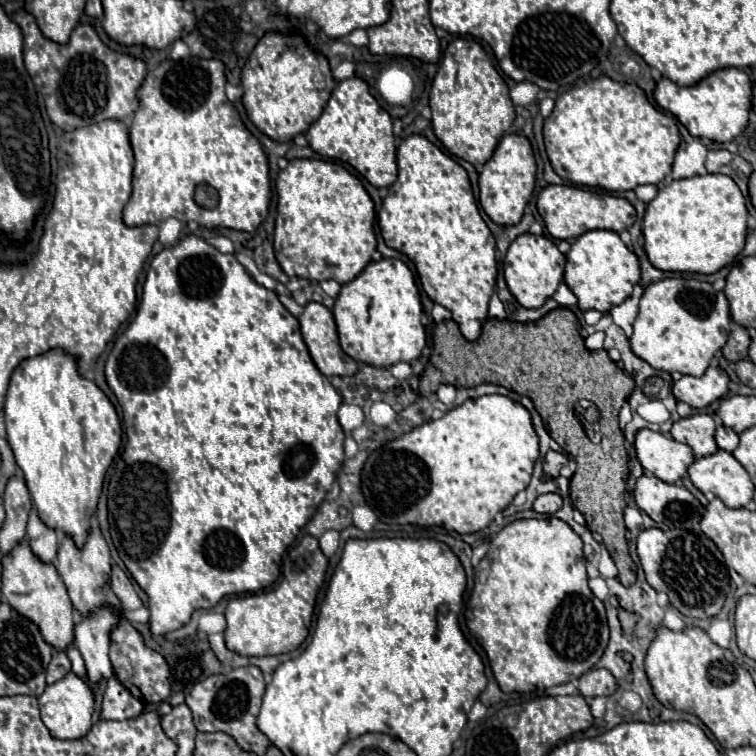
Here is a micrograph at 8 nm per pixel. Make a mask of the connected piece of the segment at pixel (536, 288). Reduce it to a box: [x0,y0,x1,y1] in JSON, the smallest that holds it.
[504,233,566,309]

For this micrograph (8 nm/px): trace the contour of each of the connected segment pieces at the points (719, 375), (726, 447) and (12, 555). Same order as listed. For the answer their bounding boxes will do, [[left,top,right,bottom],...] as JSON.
[[672,367,730,409],[716,425,738,453],[2,541,74,649]]

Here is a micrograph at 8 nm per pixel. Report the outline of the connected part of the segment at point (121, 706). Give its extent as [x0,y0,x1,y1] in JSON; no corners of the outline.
[100,675,144,721]

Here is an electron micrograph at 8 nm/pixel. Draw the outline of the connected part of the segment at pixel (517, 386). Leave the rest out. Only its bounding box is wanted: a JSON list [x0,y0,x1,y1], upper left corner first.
[430,307,636,585]

